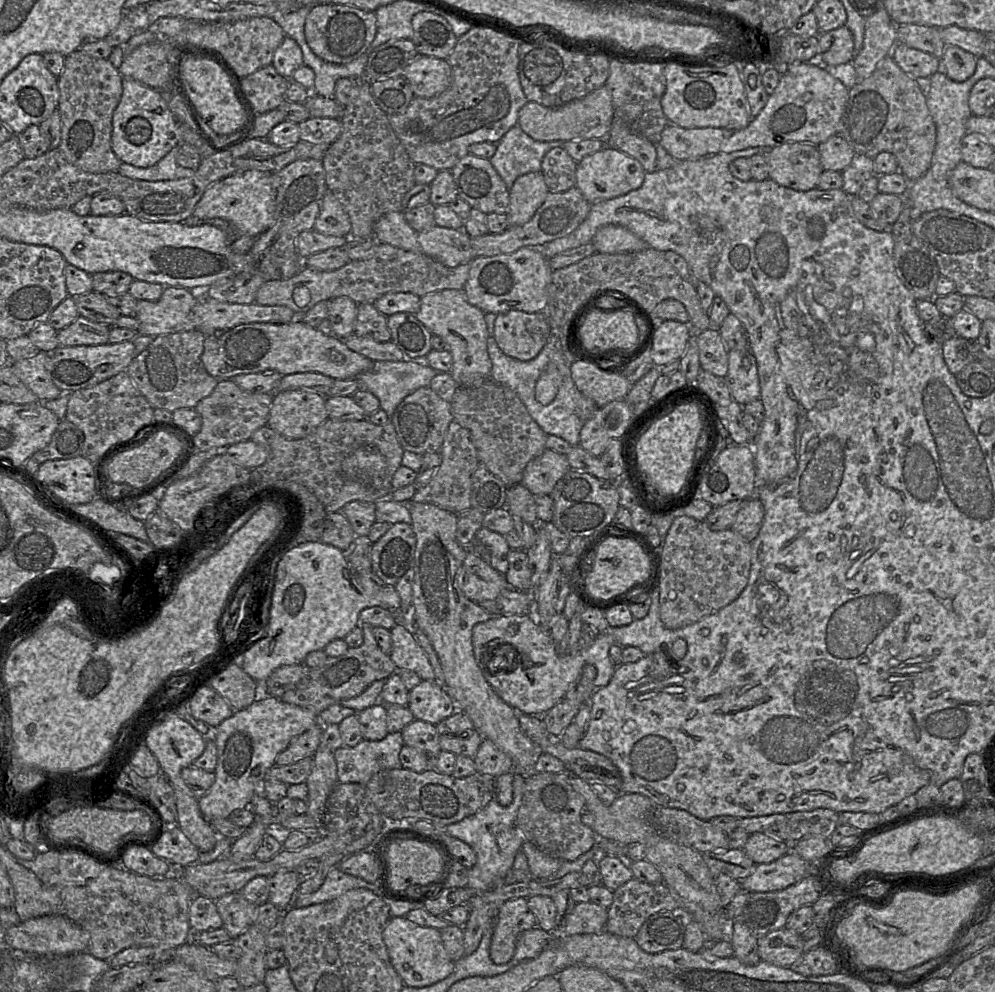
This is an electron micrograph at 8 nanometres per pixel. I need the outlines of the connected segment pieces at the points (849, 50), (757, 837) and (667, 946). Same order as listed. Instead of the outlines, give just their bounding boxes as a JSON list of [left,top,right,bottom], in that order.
[[817,25,853,67],[743,832,791,864],[634,909,686,954]]

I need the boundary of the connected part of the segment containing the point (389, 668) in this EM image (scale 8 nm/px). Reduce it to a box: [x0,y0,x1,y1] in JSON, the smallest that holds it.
[279,623,398,715]

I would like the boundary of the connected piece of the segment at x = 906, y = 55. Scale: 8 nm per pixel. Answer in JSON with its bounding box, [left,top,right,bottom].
[890,43,940,78]

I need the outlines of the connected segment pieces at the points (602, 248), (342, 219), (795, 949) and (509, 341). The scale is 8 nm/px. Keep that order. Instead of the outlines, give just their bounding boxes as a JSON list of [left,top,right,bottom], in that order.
[[591,224,650,254],[313,190,352,238],[757,926,805,967],[493,310,551,361]]

